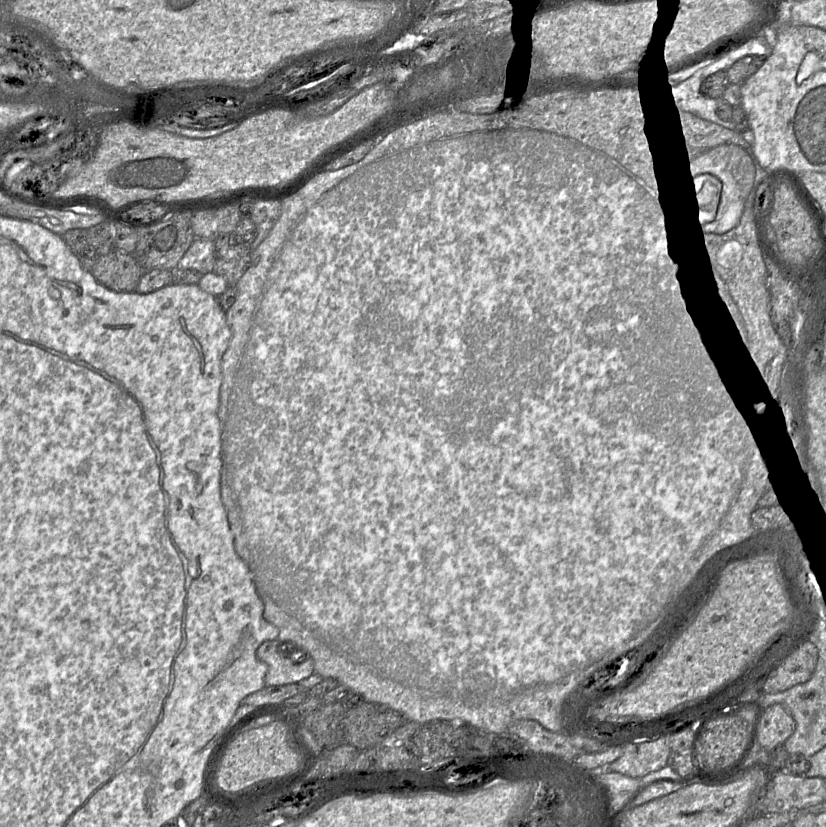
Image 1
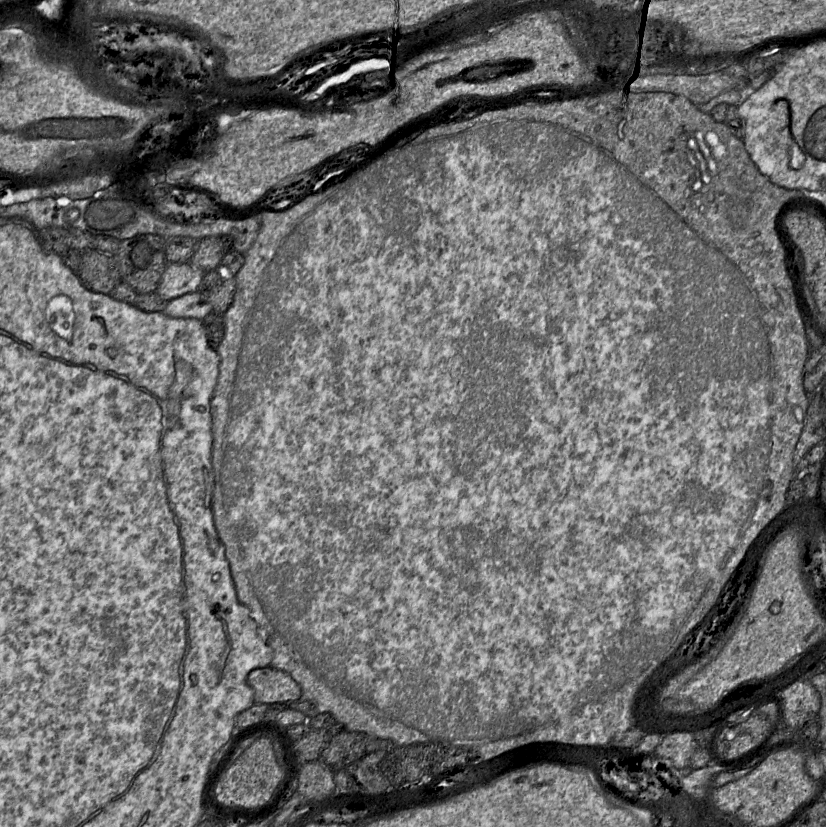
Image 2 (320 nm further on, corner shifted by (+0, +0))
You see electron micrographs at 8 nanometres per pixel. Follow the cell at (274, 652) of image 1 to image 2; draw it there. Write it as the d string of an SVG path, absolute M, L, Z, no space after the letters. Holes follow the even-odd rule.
M271 666L251 670L246 682L252 688L257 704L289 704L301 697L301 688L296 681Z

